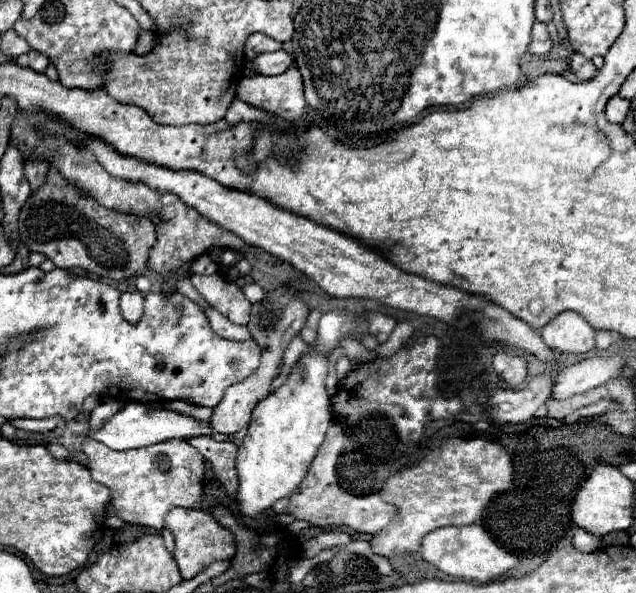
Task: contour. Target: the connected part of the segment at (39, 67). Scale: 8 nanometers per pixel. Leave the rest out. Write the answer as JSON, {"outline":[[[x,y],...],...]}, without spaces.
{"outline":[[[30,50],[28,54],[22,54],[16,58],[16,64],[24,68],[30,68],[34,72],[44,72],[50,64],[48,56],[42,54],[42,52],[36,52],[36,50]]]}

